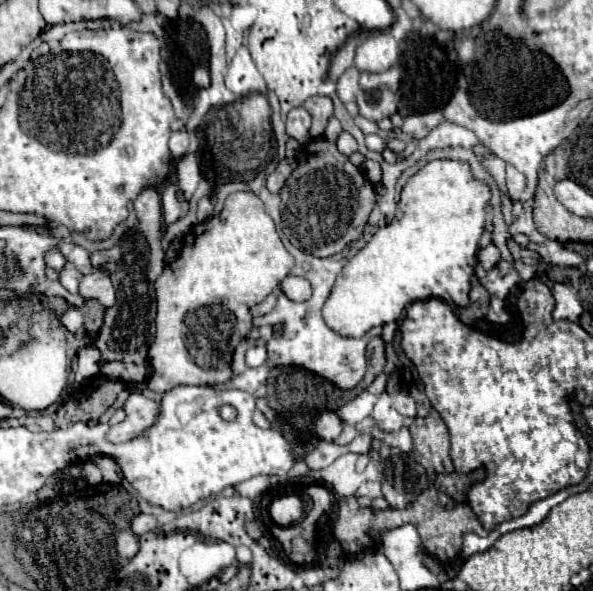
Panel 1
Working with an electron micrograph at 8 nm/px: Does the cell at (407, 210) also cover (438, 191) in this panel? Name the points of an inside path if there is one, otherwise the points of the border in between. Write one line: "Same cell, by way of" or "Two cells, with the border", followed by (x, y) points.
Same cell, by way of (430, 200)

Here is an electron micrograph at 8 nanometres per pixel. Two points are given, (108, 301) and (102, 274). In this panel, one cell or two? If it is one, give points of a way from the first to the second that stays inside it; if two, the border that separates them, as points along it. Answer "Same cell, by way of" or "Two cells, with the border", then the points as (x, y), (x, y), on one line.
Same cell, by way of (102, 288)

